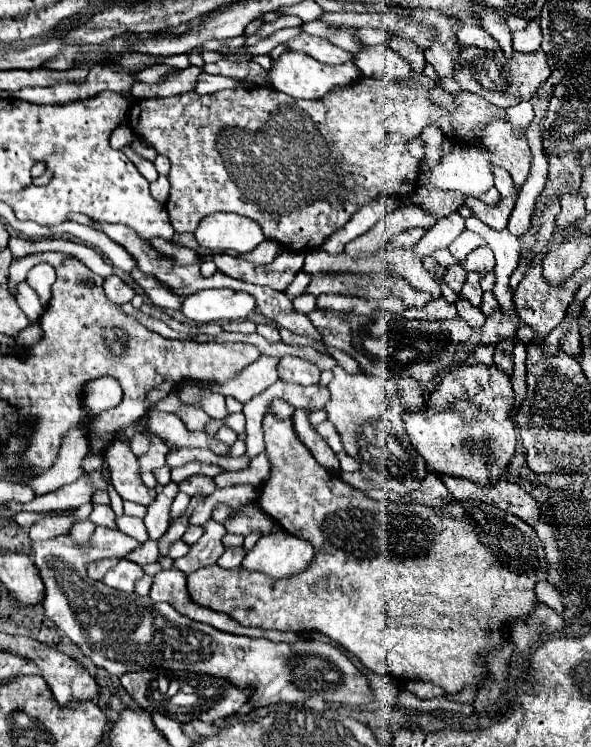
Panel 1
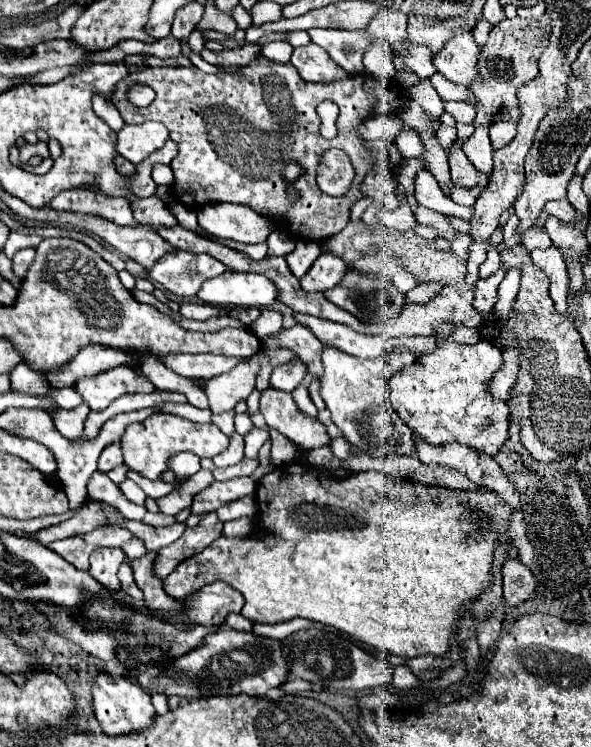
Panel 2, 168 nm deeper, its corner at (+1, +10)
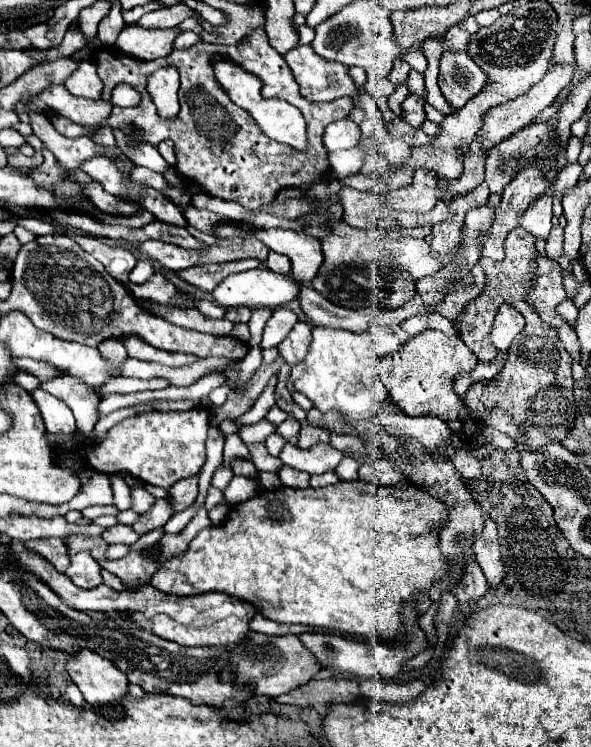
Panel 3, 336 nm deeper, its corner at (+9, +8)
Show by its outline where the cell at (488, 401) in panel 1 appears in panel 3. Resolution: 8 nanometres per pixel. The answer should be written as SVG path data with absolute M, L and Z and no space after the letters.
M425 330L425 332L419 332L413 338L409 338L401 346L401 350L383 356L379 360L379 376L381 376L383 384L385 384L385 388L389 390L393 404L399 406L405 414L409 414L409 416L435 414L441 420L445 420L451 426L451 430L455 430L457 434L469 438L464 439L465 441L469 440L471 444L485 444L487 442L485 438L477 437L484 425L479 420L473 420L473 417L469 414L469 410L467 410L467 406L463 404L463 400L453 394L453 378L455 378L455 374L457 372L473 370L475 364L477 364L477 356L465 346L465 342L461 342L461 338L457 338L457 336L445 336L439 330Z

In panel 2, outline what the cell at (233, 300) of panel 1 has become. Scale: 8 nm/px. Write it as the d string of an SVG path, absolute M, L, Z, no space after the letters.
M227 270L207 280L197 292L197 300L223 308L267 308L277 302L277 288L261 274Z

